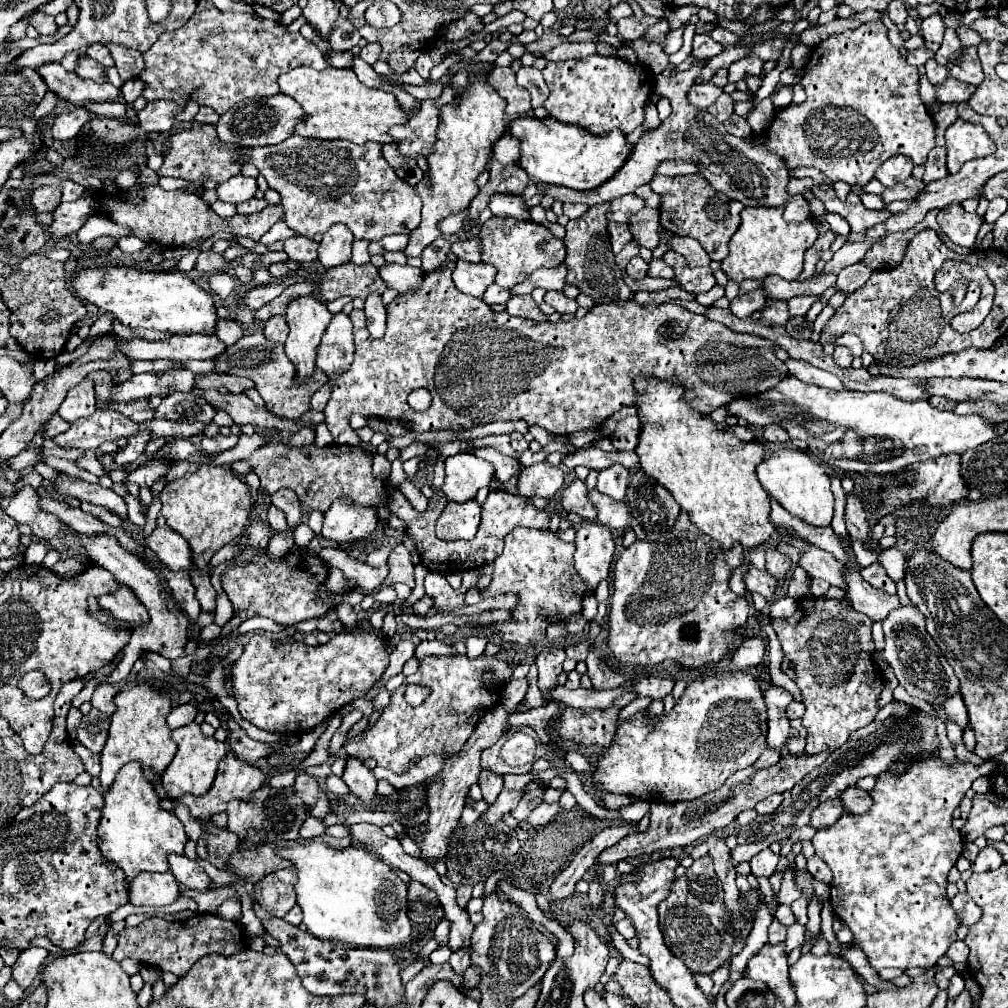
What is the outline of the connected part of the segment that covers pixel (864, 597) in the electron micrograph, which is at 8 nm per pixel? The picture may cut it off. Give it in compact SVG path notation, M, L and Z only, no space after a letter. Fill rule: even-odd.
M847 570L845 578L847 578L847 586L849 586L847 598L851 600L851 606L857 612L867 614L873 622L883 622L891 610L901 606L897 596L883 594L883 590L875 590L869 582L865 582L861 578L861 574L857 570Z

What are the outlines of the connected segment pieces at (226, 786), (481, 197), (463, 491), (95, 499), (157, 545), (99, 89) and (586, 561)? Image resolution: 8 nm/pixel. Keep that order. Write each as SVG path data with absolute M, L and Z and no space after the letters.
M229 752L219 762L217 778L211 790L203 796L185 794L179 798L179 802L189 806L193 818L211 818L215 812L223 812L235 798L249 800L251 794L265 784L265 780L267 776L259 768L239 760L235 754Z
M503 134L499 142L493 146L493 156L491 156L491 168L489 168L489 182L479 190L479 194L473 198L471 206L467 208L467 218L475 220L477 214L489 204L489 196L495 192L505 192L505 194L521 194L529 182L529 176L519 164L515 162L519 158L519 142L511 138L511 134Z
M459 452L445 460L445 482L441 492L453 502L475 498L477 490L493 480L493 466L473 454Z
M59 472L59 478L53 482L53 490L59 496L71 496L81 502L93 502L97 506L103 506L115 514L119 514L123 520L127 520L127 504L119 494L113 490L107 490L99 484L89 484L81 478L71 478L63 472Z
M169 526L155 528L147 538L145 546L155 552L155 556L167 564L171 570L193 570L191 550L187 540L183 540L175 530Z
M51 62L39 68L39 74L47 82L49 90L53 90L61 100L71 104L83 102L113 102L119 96L119 90L107 82L91 82L79 78L75 72L65 70L59 62Z
M583 522L575 538L575 568L589 588L597 588L609 576L613 562L613 536L607 526L597 522Z

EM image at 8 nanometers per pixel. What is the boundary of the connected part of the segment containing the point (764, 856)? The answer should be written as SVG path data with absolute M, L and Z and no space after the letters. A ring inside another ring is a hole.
M767 848L767 850L759 852L757 856L753 856L749 864L751 864L753 876L757 876L757 878L759 878L759 876L769 878L769 876L775 872L777 862L779 862L779 856L777 856L777 854L773 854L773 852Z

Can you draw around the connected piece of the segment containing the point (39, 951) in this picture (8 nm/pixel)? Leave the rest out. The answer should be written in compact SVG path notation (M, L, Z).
M27 948L19 954L17 962L13 964L13 980L21 986L21 988L31 988L41 972L43 962L47 962L49 952L45 948Z

